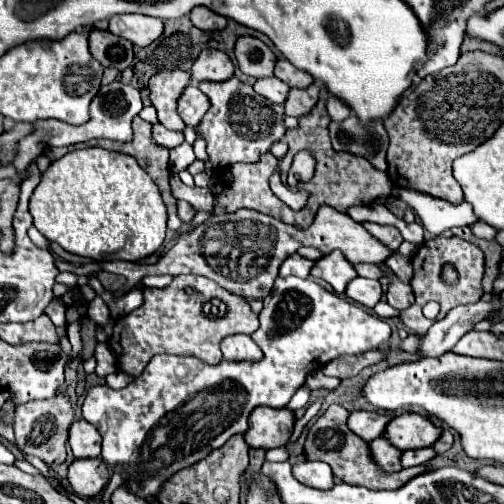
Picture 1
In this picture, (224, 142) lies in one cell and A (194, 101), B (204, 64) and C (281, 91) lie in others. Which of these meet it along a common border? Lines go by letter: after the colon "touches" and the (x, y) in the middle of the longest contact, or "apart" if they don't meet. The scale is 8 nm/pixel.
A: touches (209, 102)
B: touches (215, 81)
C: touches (264, 97)

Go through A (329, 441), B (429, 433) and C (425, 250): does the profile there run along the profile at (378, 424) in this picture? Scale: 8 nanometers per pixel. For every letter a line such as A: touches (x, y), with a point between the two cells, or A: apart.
A: touches (353, 431)
B: touches (386, 425)
C: apart

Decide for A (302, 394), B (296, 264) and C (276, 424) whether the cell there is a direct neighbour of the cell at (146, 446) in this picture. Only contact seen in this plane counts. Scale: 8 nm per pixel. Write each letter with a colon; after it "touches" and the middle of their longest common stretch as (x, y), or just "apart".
A: touches (293, 394)
B: touches (293, 275)
C: touches (256, 407)

